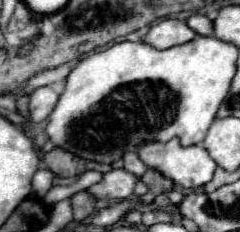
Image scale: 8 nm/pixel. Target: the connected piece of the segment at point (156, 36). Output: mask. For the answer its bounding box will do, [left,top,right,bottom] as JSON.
[142,19,196,49]

